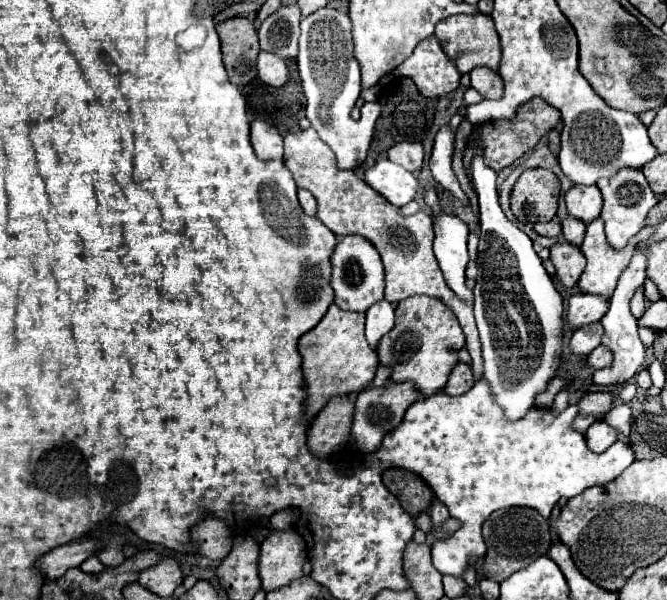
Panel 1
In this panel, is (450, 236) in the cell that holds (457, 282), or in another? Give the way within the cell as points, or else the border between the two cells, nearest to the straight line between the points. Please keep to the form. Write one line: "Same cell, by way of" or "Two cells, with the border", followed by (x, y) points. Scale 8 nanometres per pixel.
Same cell, by way of (449, 257)

